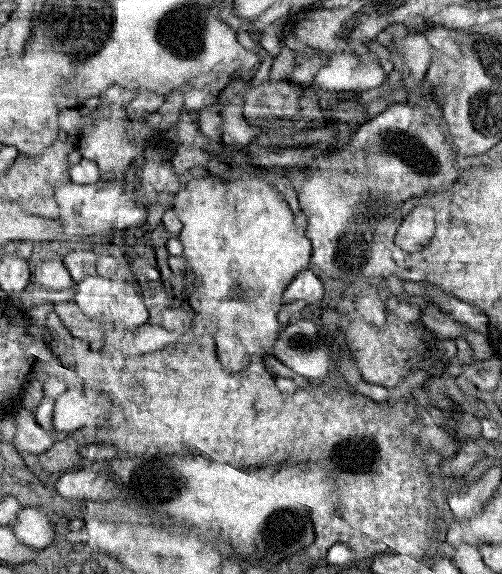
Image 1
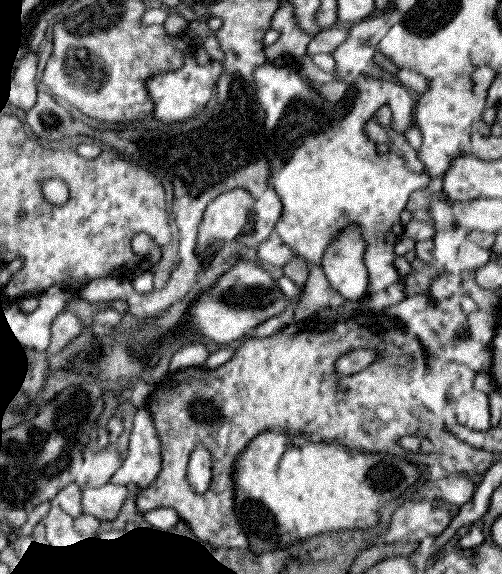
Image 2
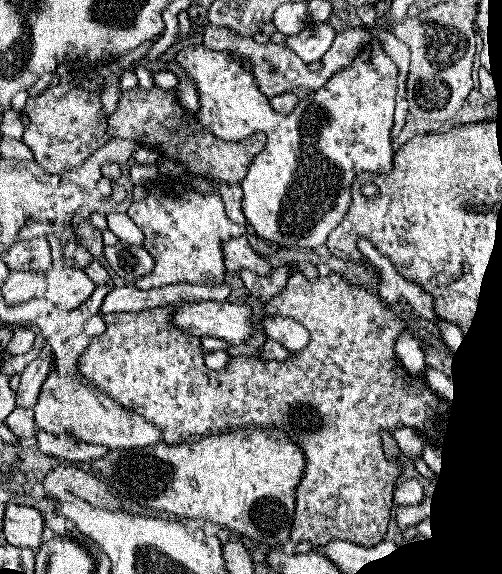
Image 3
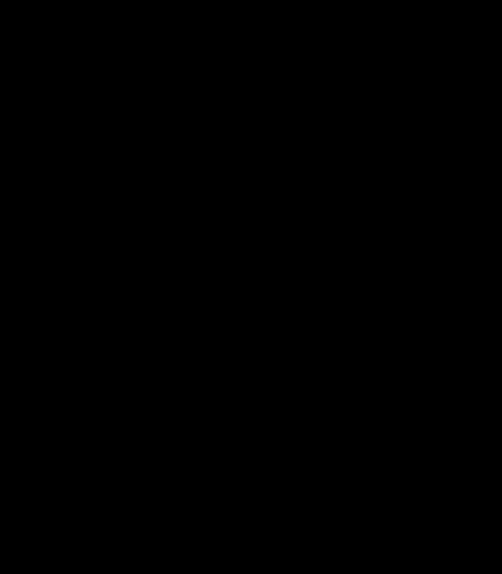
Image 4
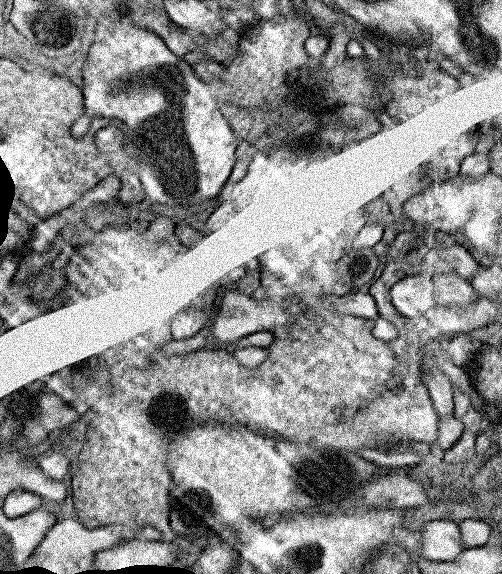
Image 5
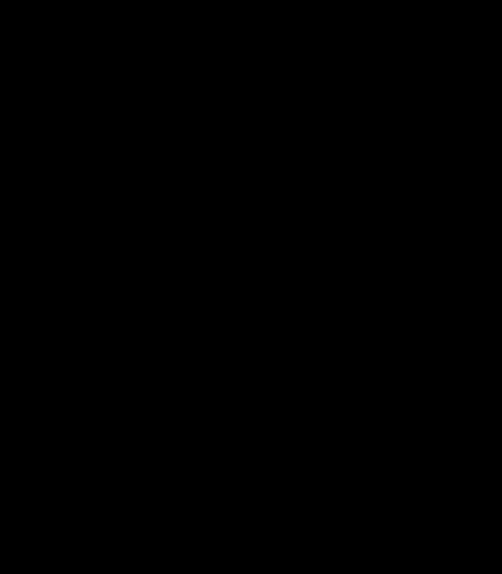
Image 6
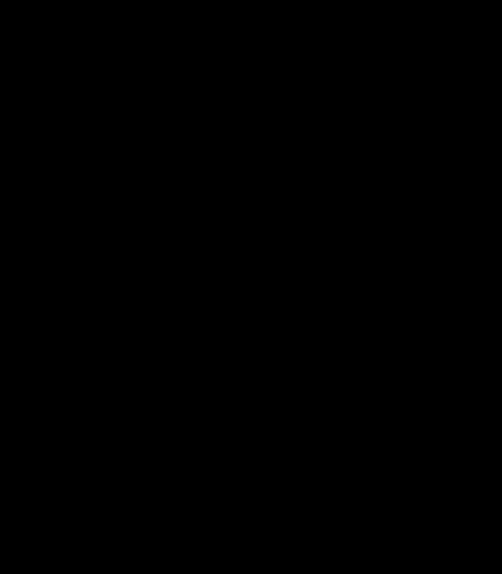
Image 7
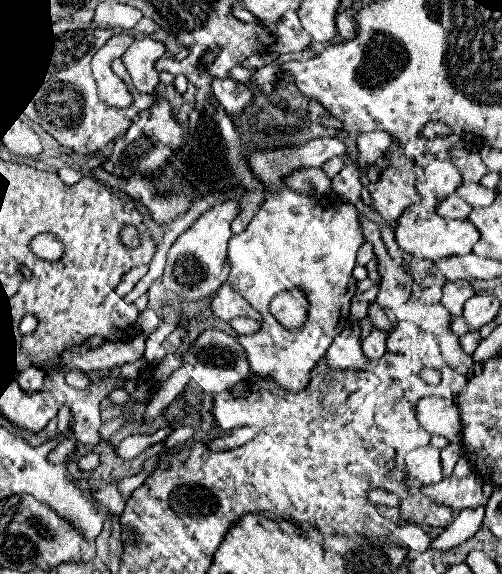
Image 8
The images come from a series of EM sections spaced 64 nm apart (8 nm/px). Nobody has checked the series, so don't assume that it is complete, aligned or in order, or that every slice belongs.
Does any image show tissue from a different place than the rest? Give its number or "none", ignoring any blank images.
none

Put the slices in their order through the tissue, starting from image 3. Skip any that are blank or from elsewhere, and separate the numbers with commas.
3, 5, 1, 8, 2

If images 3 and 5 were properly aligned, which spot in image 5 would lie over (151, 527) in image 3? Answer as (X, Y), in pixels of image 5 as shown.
(306, 524)

